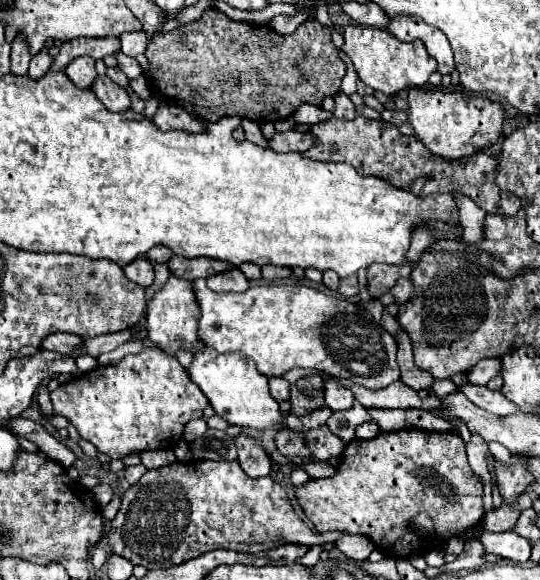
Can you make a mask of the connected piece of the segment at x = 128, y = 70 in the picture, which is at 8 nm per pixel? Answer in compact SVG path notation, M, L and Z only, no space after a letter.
M121 51L115 53L115 57L117 57L117 65L119 65L119 69L121 69L129 79L137 79L139 75L143 75L141 65L139 65L133 57L127 57L127 55L123 55Z

